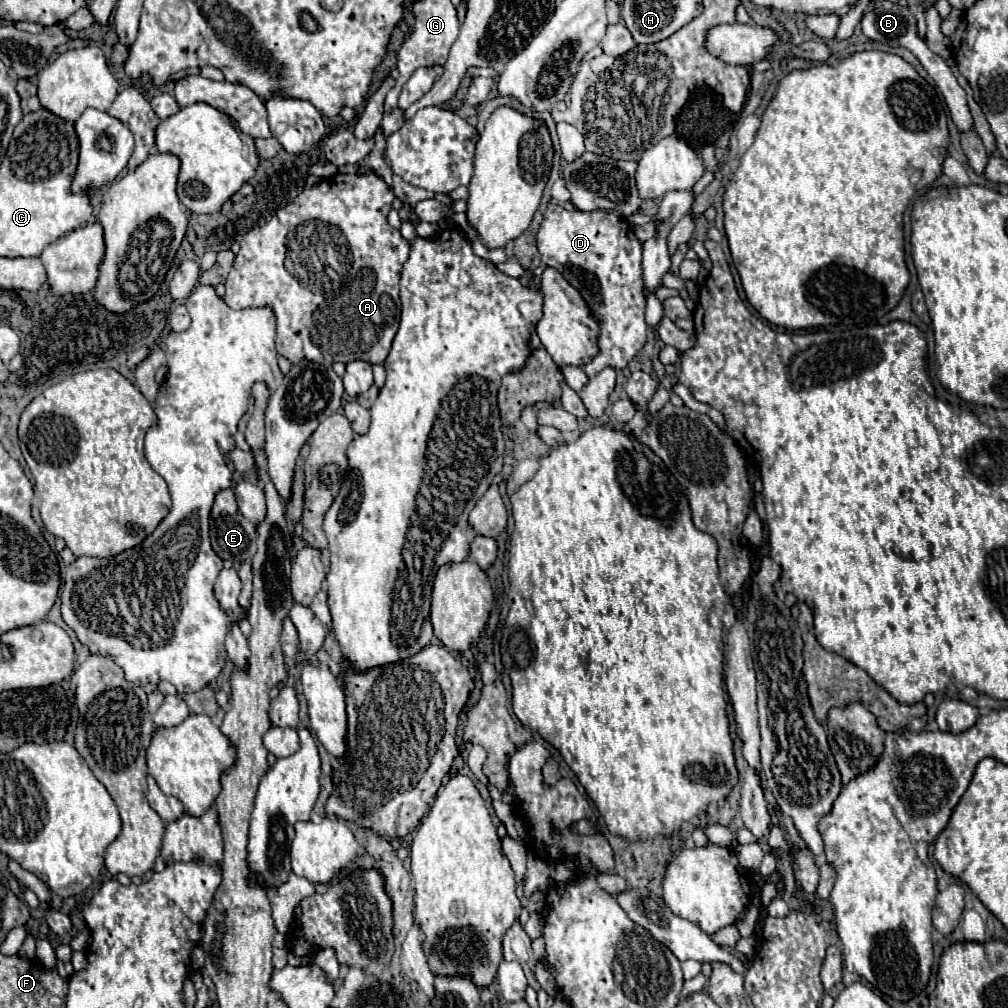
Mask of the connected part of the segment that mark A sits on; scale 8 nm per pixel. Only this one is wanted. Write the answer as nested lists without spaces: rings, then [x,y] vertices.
[[[373,172],[369,174],[335,174],[331,178],[321,180],[319,184],[303,190],[291,204],[281,208],[265,226],[251,228],[243,238],[241,238],[241,250],[235,256],[233,268],[225,280],[227,294],[225,294],[225,304],[233,310],[243,310],[243,308],[273,308],[275,314],[275,324],[277,324],[277,352],[285,356],[291,364],[297,364],[299,360],[311,360],[311,362],[321,362],[325,366],[331,366],[333,362],[351,362],[351,360],[365,360],[369,364],[383,364],[389,350],[391,342],[397,334],[399,328],[399,278],[401,270],[405,266],[405,260],[409,258],[409,244],[403,240],[401,232],[391,228],[387,224],[387,214],[393,204],[393,190]]]

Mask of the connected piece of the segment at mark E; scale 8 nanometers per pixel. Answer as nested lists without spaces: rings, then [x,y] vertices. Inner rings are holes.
[[[221,490],[211,508],[211,546],[221,560],[235,564],[247,562],[257,550],[255,524],[249,524],[237,508],[233,490]]]

